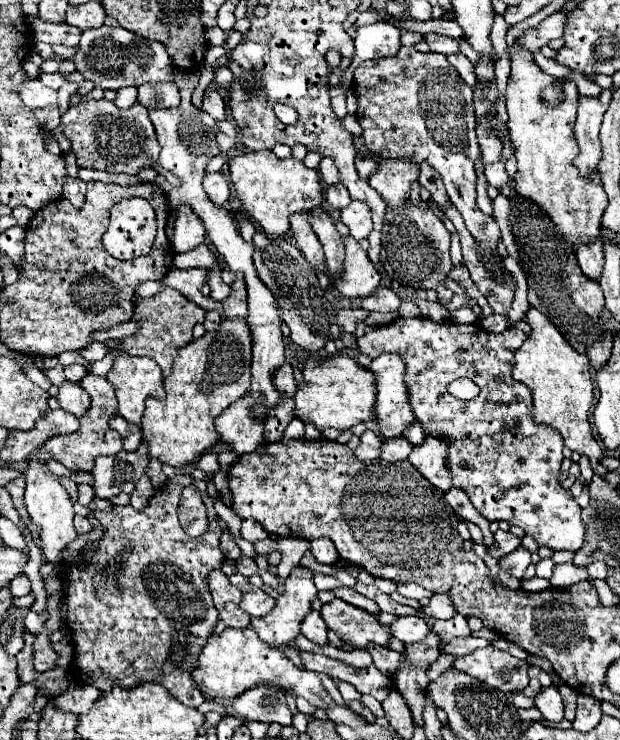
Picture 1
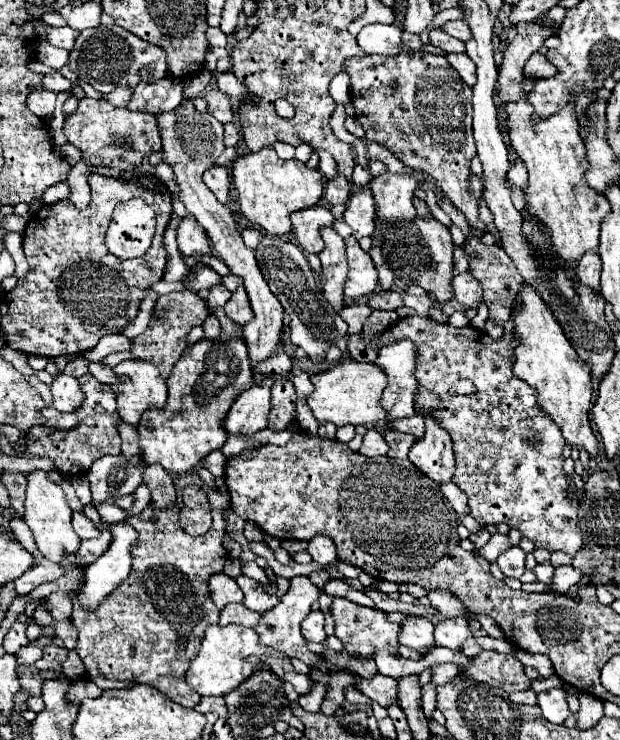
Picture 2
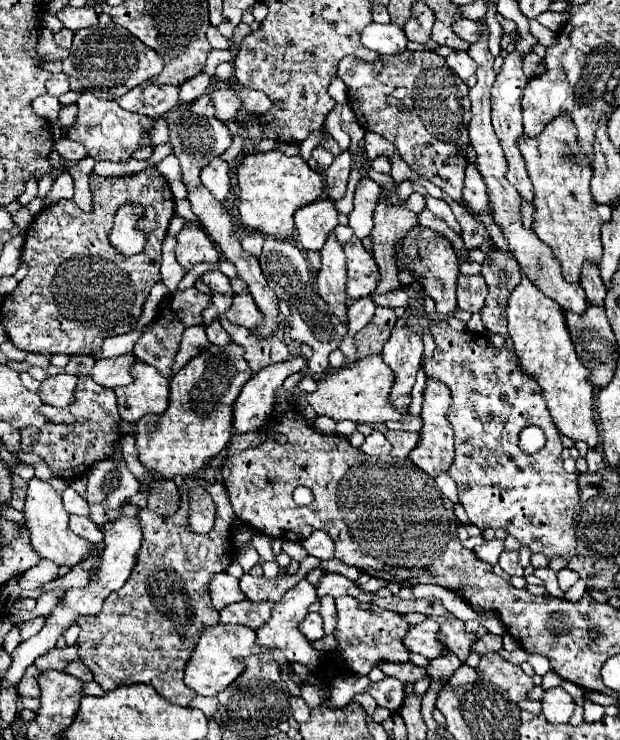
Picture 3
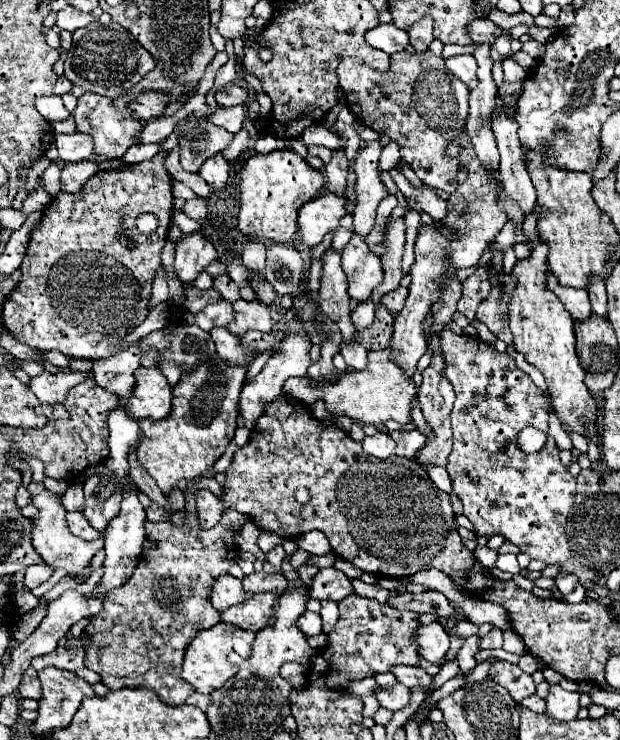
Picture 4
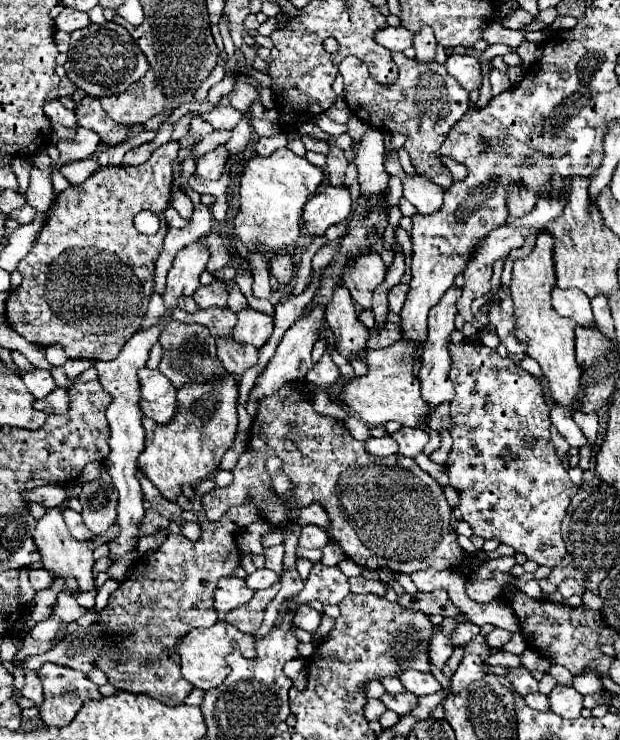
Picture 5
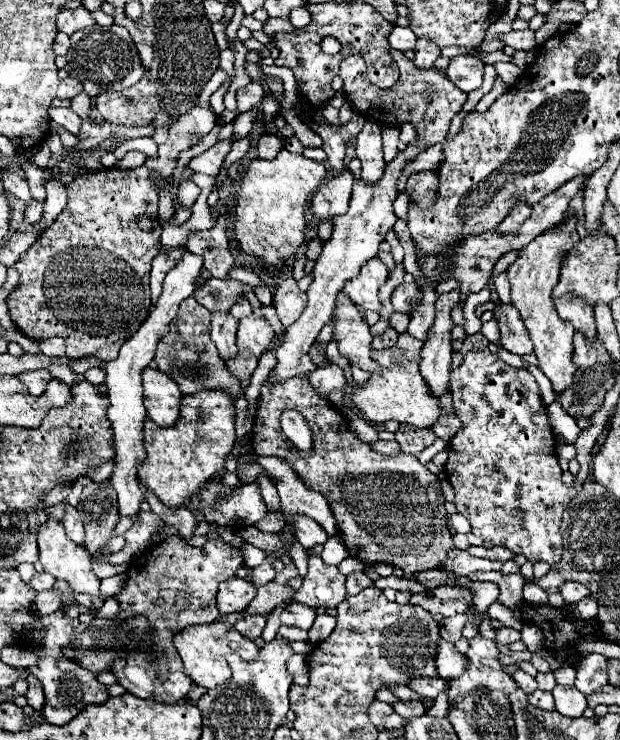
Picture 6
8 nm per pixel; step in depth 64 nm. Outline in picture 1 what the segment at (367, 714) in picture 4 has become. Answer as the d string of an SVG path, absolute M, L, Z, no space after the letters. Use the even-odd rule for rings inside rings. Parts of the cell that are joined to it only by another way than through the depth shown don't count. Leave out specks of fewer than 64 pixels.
M336 680L336 686L338 686L338 690L340 690L340 694L342 694L342 698L346 702L350 702L350 700L362 700L362 694L352 684L342 682L342 680Z

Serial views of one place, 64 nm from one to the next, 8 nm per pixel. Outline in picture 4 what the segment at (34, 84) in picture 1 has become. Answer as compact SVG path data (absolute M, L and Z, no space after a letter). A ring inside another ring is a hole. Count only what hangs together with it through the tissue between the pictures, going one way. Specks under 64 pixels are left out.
M60 96L40 98L40 100L36 100L36 108L40 110L40 114L42 114L48 122L60 122L60 120L68 120L68 118L70 118L70 112L64 108Z

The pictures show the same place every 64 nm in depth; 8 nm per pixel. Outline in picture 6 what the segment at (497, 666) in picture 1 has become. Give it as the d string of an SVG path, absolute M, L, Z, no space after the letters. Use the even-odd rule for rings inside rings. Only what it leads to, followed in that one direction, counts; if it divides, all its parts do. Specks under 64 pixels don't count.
M518 670L518 672L514 672L512 674L512 678L518 682L518 686L526 692L526 694L530 694L530 692L534 692L538 686L536 686L536 680L530 676L530 674L526 674L524 670Z

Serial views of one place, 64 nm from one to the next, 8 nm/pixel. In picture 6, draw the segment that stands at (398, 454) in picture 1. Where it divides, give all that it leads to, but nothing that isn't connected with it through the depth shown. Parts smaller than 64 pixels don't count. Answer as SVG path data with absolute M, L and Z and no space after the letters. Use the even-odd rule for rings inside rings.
M400 424L400 430L396 432L396 440L402 452L418 456L422 450L426 450L436 440L436 434L432 428L416 428L410 424Z

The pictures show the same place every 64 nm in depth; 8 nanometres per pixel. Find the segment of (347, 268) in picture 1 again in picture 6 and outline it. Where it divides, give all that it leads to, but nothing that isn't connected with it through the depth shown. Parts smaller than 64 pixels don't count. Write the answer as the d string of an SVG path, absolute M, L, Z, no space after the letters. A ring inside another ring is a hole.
M380 258L368 260L356 278L350 278L344 284L344 294L360 308L378 312L382 308L382 302L378 298L380 286L388 280L388 268L380 262Z

